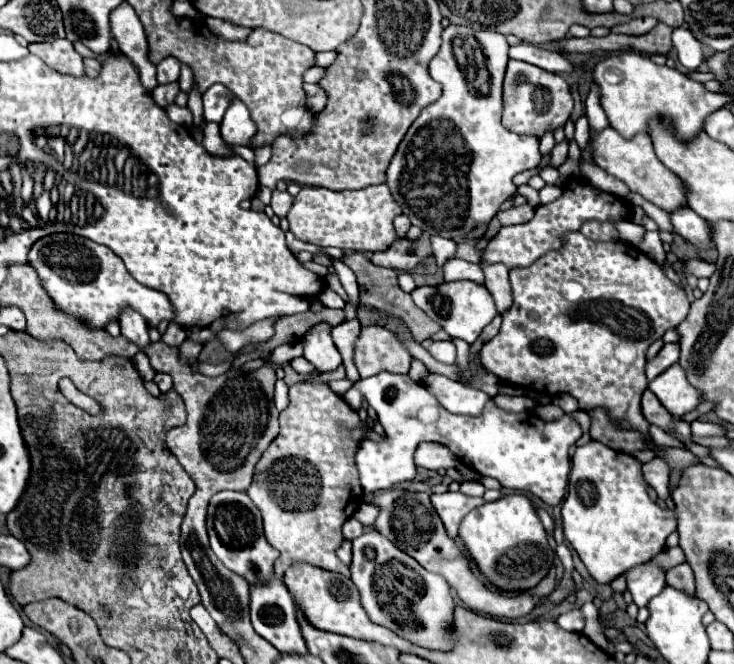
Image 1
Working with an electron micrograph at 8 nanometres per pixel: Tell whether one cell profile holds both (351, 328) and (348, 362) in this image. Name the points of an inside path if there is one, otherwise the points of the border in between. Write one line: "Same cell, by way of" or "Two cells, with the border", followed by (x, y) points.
Same cell, by way of (347, 343)

